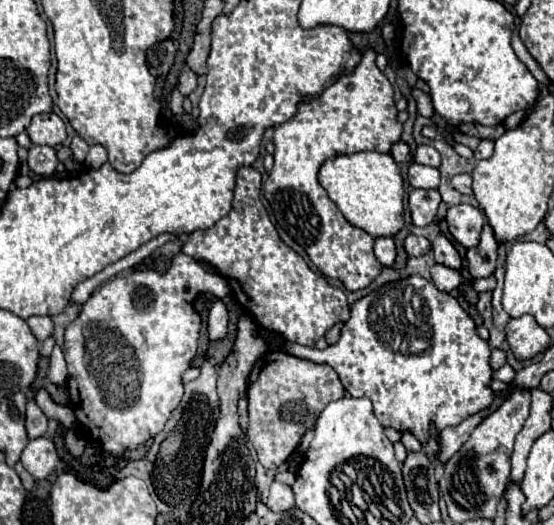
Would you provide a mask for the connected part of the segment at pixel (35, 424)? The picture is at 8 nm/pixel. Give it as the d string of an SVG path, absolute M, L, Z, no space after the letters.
M35 400L27 402L27 434L29 438L39 438L47 432L47 416L35 404Z

